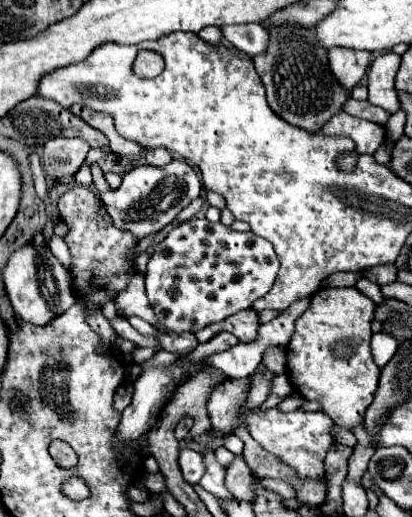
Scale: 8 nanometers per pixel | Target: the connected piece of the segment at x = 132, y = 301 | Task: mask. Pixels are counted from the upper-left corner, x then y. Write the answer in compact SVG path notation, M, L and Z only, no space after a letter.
M134 276L120 300L116 300L116 308L124 318L138 316L144 318L150 324L156 324L156 316L152 312L152 306L148 304L146 292L144 292L144 276Z

